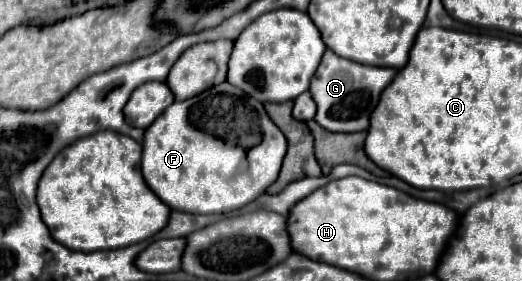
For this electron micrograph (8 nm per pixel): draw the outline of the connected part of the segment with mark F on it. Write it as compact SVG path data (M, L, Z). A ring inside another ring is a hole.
M222 82L220 86L214 86L198 94L196 98L174 102L172 106L168 106L168 110L164 110L164 114L160 114L160 118L156 118L156 122L146 128L142 148L144 180L164 204L168 204L172 210L190 214L226 214L256 200L278 178L282 158L286 154L286 138L280 128L270 120L262 102L252 98L248 102L248 96L240 88L232 86L230 82Z

